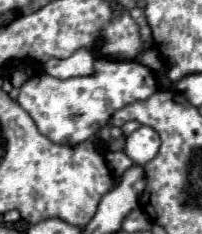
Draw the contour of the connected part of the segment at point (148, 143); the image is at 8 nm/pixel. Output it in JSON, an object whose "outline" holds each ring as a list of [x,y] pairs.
{"outline":[[[140,126],[138,130],[134,130],[128,140],[126,140],[126,148],[124,152],[138,164],[144,166],[146,162],[150,162],[160,148],[160,138],[158,134],[150,128],[150,126]]]}

